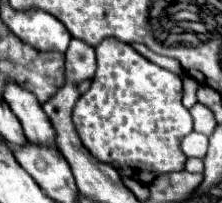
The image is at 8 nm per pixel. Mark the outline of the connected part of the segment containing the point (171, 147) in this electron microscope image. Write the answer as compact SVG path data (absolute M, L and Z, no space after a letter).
M105 38L95 52L97 72L91 88L81 94L73 108L73 124L83 146L99 162L147 186L161 174L183 170L187 156L181 150L181 140L193 130L193 118L181 104L181 78L151 64L115 38Z

